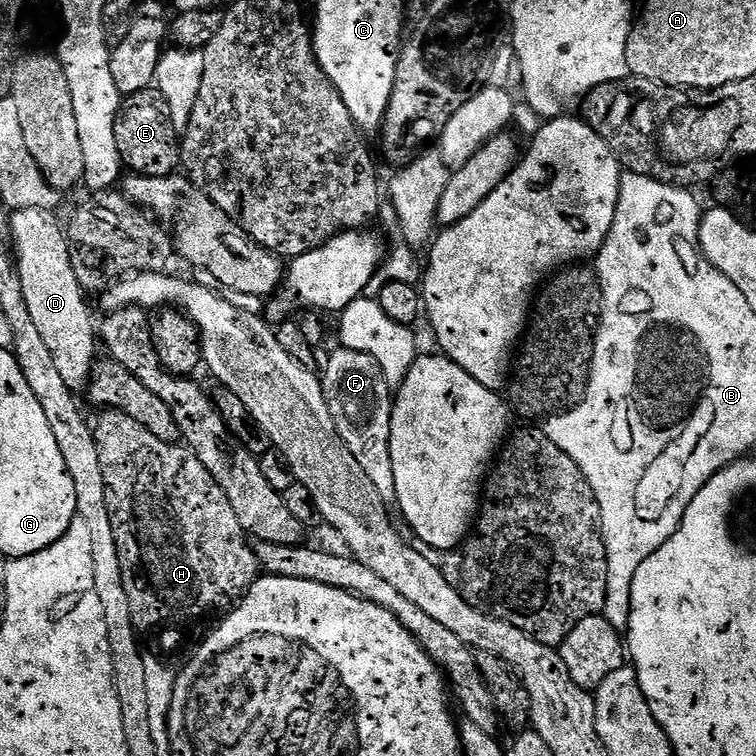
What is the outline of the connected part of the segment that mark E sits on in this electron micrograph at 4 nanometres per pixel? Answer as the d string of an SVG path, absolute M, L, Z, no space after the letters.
M155 87L123 97L114 126L114 142L123 167L138 176L170 176L180 164L178 129L170 118L170 106Z

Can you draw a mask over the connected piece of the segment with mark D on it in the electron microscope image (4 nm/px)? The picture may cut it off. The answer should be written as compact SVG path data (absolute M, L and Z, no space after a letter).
M37 208L13 211L10 216L10 248L14 253L16 273L22 282L22 298L26 298L30 318L34 318L34 327L46 341L60 377L66 381L66 386L84 390L92 366L98 359L98 324L95 319L92 321L89 297L74 274L65 229L56 225L54 217L52 212Z

